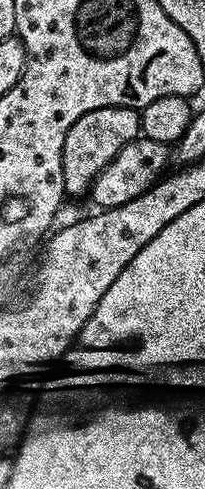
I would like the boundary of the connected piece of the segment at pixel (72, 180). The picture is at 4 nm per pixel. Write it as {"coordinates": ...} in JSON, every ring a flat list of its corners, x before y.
{"coordinates":[[101,108,81,116,72,130,68,130,68,138,64,138,62,173,66,196,85,197,100,170,104,170,104,166,108,166,108,162,112,162,112,158,120,154,124,145,139,139,139,136,140,112,137,108]]}

